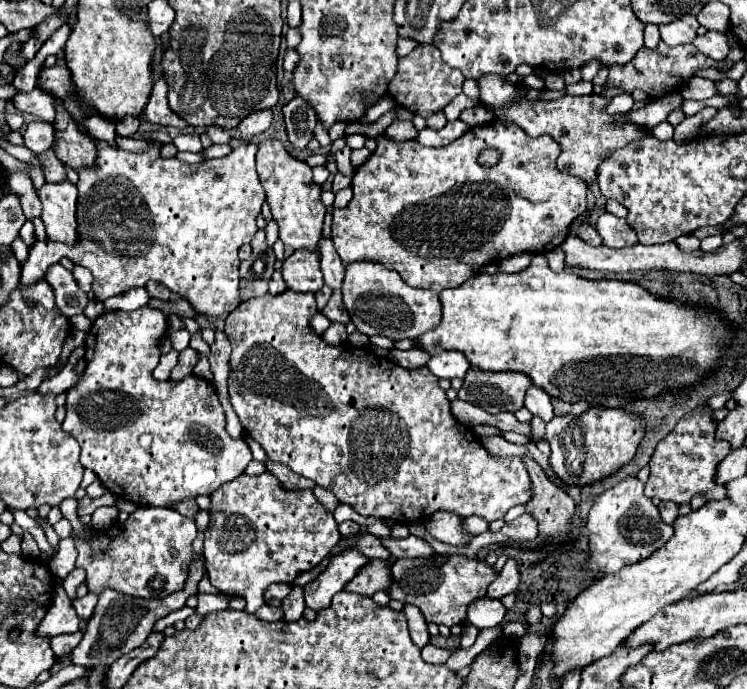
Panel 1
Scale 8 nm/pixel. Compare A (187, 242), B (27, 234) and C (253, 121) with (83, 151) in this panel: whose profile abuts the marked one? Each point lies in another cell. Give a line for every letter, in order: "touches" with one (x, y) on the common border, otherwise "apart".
A: touches (95, 160)
B: apart
C: apart

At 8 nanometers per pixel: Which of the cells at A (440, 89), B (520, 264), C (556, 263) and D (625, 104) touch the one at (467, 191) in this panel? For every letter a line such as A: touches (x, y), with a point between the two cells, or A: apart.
A: apart
B: touches (516, 253)
C: touches (553, 249)
D: apart

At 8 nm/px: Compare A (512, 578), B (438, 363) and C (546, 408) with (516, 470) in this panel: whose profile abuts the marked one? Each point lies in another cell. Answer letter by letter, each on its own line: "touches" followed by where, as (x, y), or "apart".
A: apart
B: touches (431, 372)
C: apart

